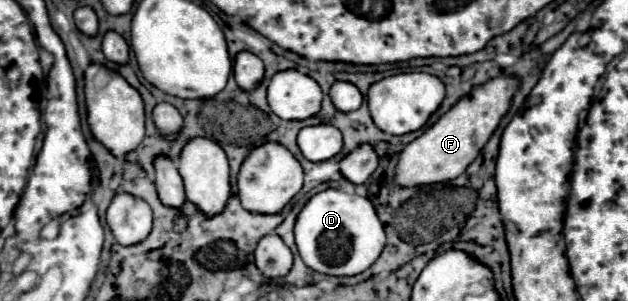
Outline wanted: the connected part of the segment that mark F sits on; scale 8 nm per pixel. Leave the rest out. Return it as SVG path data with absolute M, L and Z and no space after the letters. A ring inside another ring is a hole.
M498 75L474 87L468 95L458 99L458 103L452 105L448 113L444 113L418 139L404 147L396 167L396 183L402 187L432 185L456 179L460 173L464 173L466 167L478 157L482 147L488 143L492 133L500 125L502 117L508 113L518 87L520 87L518 77Z

